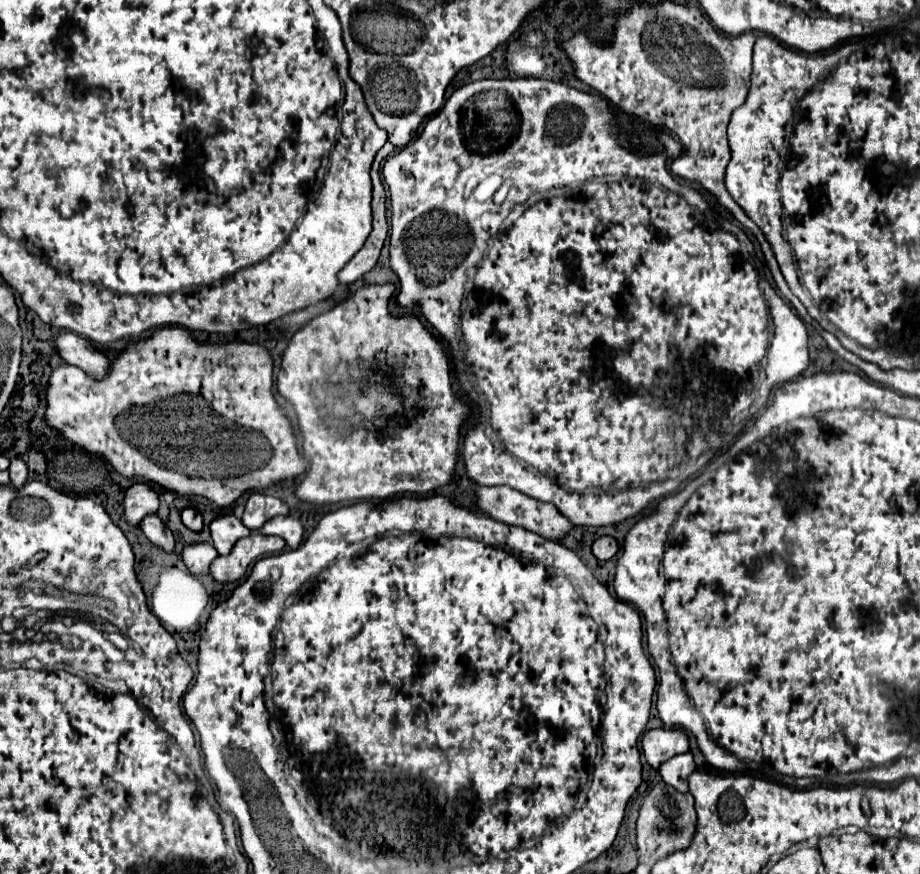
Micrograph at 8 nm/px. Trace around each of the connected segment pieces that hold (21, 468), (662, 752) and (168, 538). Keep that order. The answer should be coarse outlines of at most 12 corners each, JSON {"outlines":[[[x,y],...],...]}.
{"outlines":[[[12,458],[8,468],[14,488],[28,480],[28,466],[20,458]],[[680,728],[648,730],[642,752],[652,768],[690,750]],[[158,516],[140,528],[164,552],[174,552],[174,536]]]}

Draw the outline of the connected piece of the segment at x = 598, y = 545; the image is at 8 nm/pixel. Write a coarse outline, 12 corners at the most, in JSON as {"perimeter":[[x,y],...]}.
{"perimeter":[[612,536],[594,542],[592,552],[598,560],[610,560],[618,552]]}

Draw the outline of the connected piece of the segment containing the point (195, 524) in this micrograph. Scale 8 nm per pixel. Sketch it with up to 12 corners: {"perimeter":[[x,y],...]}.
{"perimeter":[[192,508],[182,510],[186,528],[200,532],[202,516]]}

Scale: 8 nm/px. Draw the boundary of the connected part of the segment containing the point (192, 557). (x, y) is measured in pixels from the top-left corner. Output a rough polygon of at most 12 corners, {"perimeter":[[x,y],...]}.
{"perimeter":[[208,542],[186,546],[182,560],[192,574],[210,572],[218,556]]}

